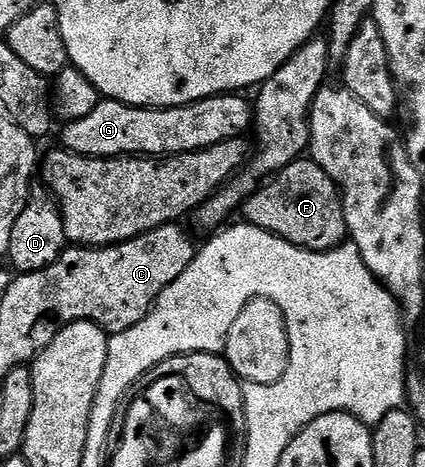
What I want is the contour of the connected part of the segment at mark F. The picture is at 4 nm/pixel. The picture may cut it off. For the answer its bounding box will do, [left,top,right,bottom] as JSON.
[243,159,349,253]

